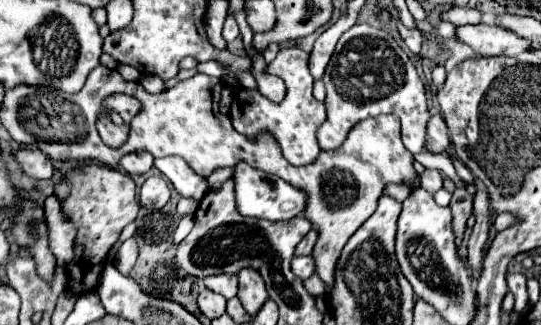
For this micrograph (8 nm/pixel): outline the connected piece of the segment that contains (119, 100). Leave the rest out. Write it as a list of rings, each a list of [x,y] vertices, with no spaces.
[[[113,94],[104,100],[104,107],[107,110],[113,110],[122,116],[125,124],[130,125],[130,122],[136,112],[140,112],[140,102],[133,96],[126,94]]]

